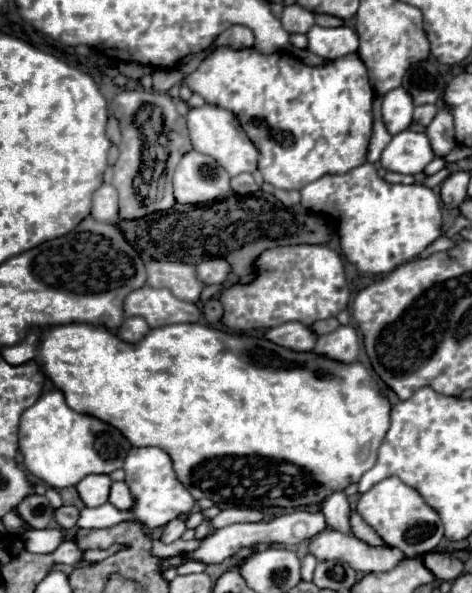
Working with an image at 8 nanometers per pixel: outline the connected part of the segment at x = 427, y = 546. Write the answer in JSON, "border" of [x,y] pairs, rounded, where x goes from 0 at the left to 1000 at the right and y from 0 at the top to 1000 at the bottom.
{"border":[[[835,803],[801,813],[775,833],[767,833],[754,860],[818,917],[847,924],[860,938],[881,938],[919,927],[941,904],[941,887],[932,880],[928,863],[903,853],[898,840],[877,823],[860,820],[847,806]]]}

